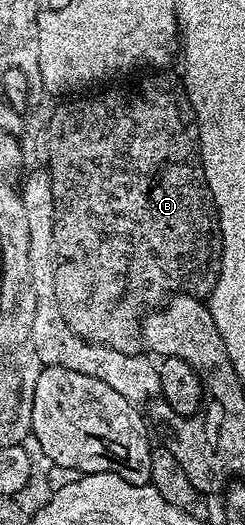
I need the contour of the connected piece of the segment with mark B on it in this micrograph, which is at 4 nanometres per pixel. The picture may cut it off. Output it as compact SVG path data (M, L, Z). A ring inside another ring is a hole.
M146 71L126 79L131 81L123 80L121 83L111 84L106 87L111 89L106 89L103 93L66 101L63 105L55 107L54 114L50 117L50 126L46 129L46 149L50 152L48 168L54 196L52 256L56 279L56 303L60 307L60 315L64 315L73 333L78 333L86 341L97 341L98 344L107 345L110 349L121 353L136 353L143 348L142 323L148 307L157 306L167 295L182 294L199 299L209 298L211 291L216 287L216 279L222 266L222 232L218 222L218 208L214 205L202 170L202 155L198 147L198 116L195 115L186 94L183 78L170 72L174 71Z

